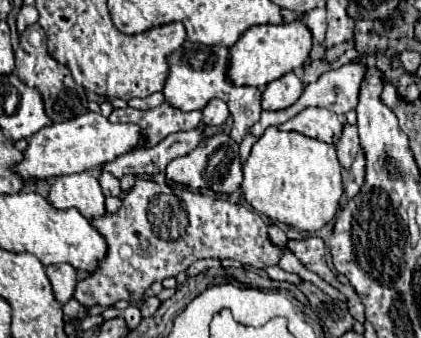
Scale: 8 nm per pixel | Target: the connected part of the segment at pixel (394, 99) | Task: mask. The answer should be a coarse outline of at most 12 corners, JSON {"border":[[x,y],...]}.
{"border":[[393,84],[383,88],[383,103],[393,109],[399,103],[399,95]]}

